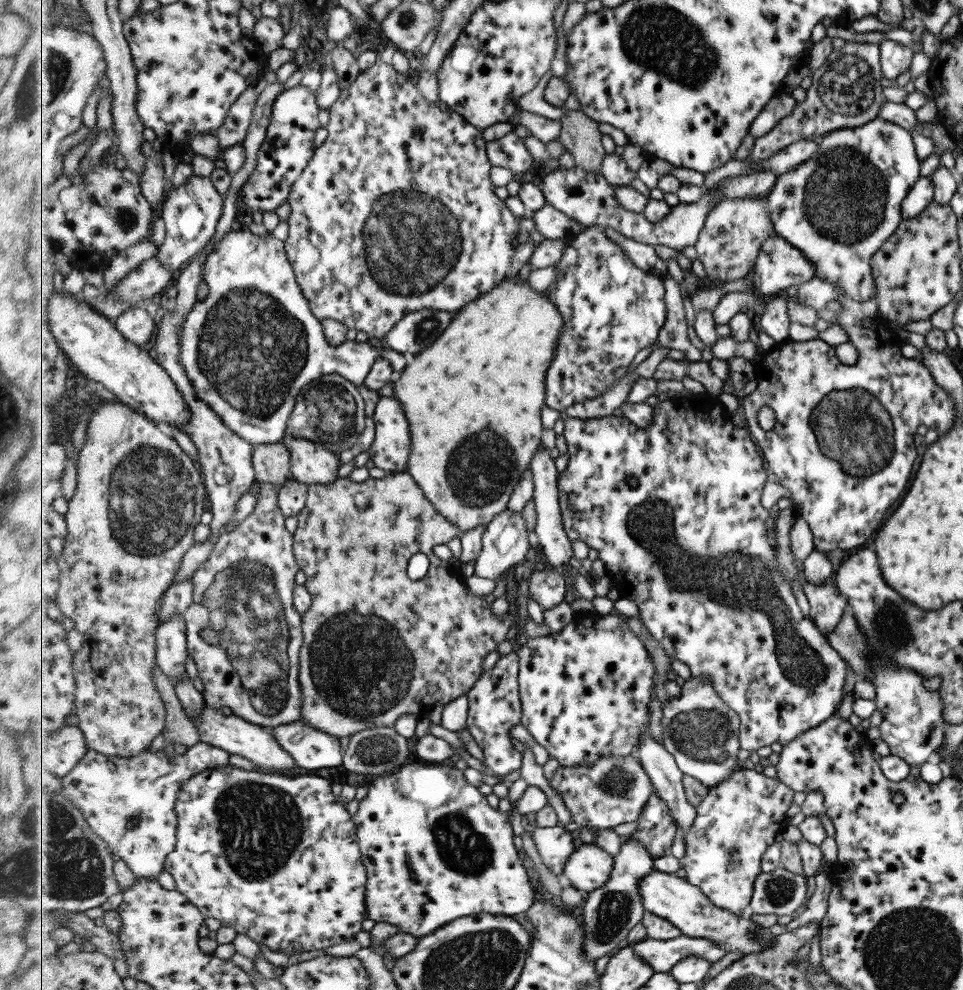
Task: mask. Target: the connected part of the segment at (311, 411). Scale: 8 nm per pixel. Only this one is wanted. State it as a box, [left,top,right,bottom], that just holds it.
[288,374,366,452]

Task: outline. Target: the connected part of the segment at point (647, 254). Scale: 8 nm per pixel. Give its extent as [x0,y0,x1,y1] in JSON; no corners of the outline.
[606,228,669,275]

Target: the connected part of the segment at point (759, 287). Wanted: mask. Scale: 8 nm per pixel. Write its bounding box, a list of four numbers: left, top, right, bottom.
[754,235,816,297]

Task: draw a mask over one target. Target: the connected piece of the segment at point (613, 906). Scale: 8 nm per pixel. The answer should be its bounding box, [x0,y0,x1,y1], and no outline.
[580,836,654,961]

